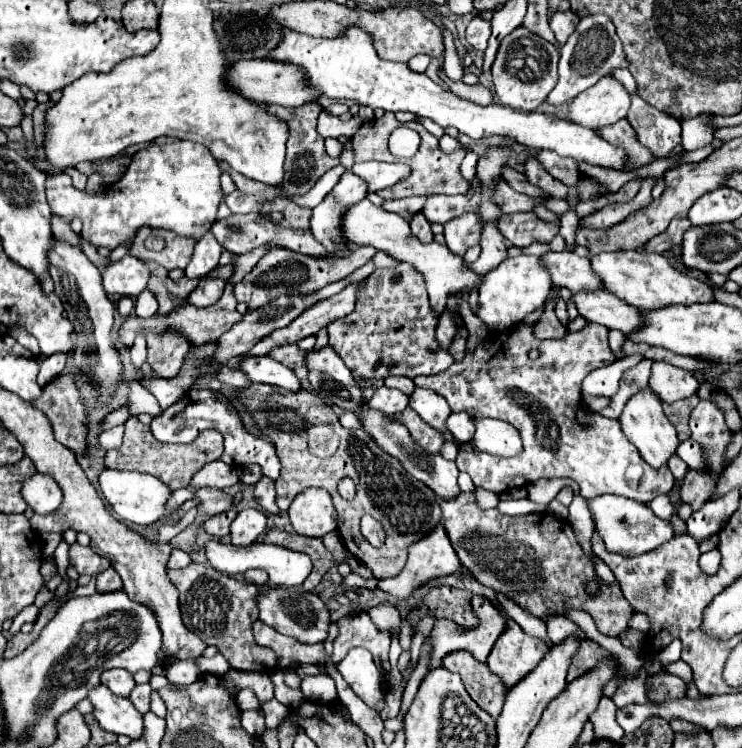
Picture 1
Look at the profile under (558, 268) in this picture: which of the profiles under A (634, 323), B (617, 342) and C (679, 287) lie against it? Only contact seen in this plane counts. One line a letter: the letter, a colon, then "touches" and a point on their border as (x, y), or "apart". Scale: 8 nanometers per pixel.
A: touches (587, 290)
B: apart
C: touches (595, 273)

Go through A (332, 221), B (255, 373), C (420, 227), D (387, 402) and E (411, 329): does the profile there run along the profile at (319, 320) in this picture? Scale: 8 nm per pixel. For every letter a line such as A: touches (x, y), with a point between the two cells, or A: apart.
A: apart
B: touches (256, 355)
C: apart
D: apart
E: touches (354, 307)

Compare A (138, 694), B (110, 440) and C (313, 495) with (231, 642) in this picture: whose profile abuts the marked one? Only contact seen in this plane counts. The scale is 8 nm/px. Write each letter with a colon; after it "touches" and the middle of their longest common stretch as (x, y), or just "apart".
A: apart
B: apart
C: apart

